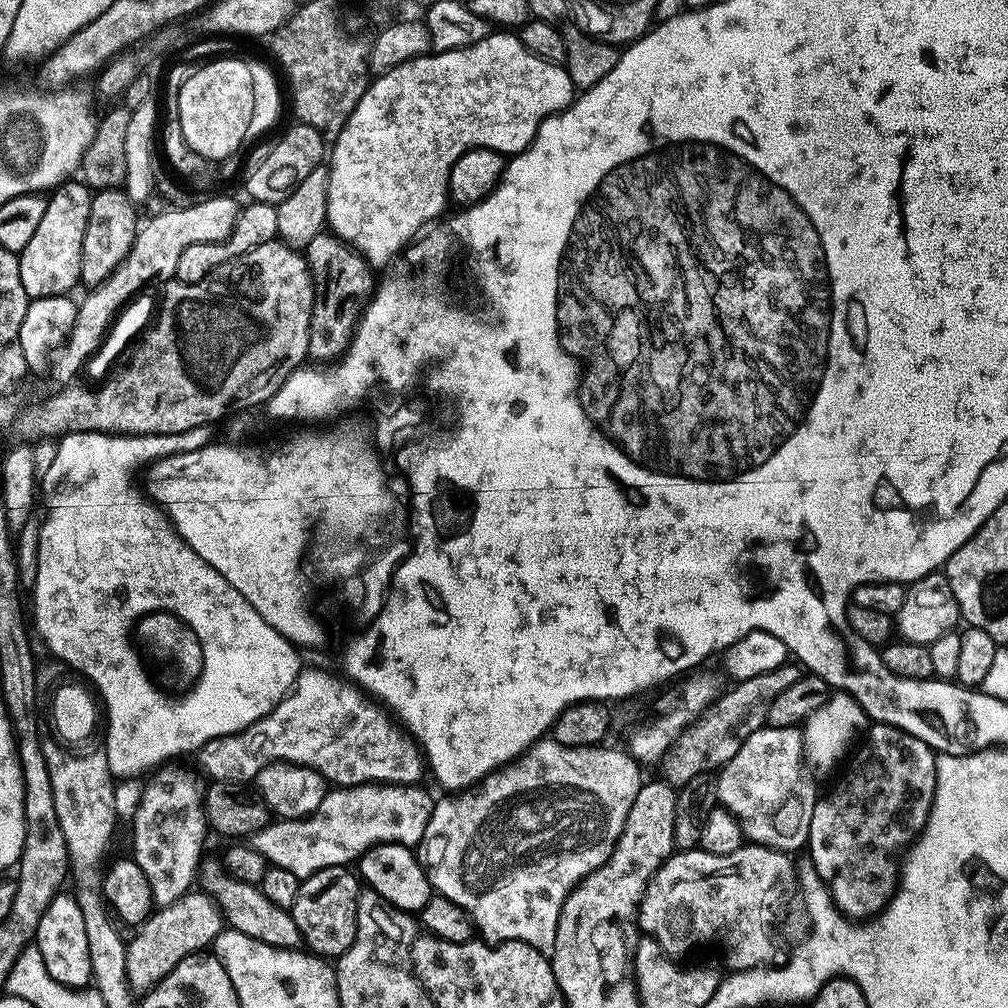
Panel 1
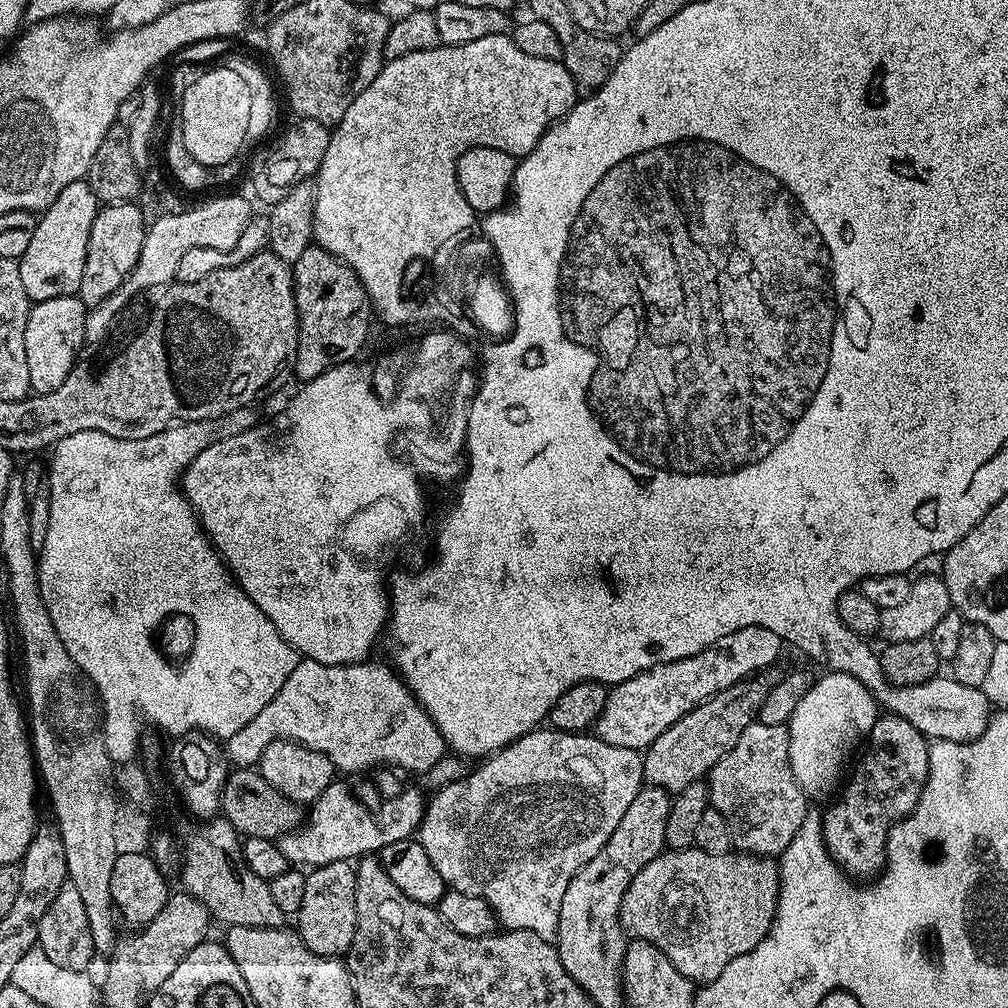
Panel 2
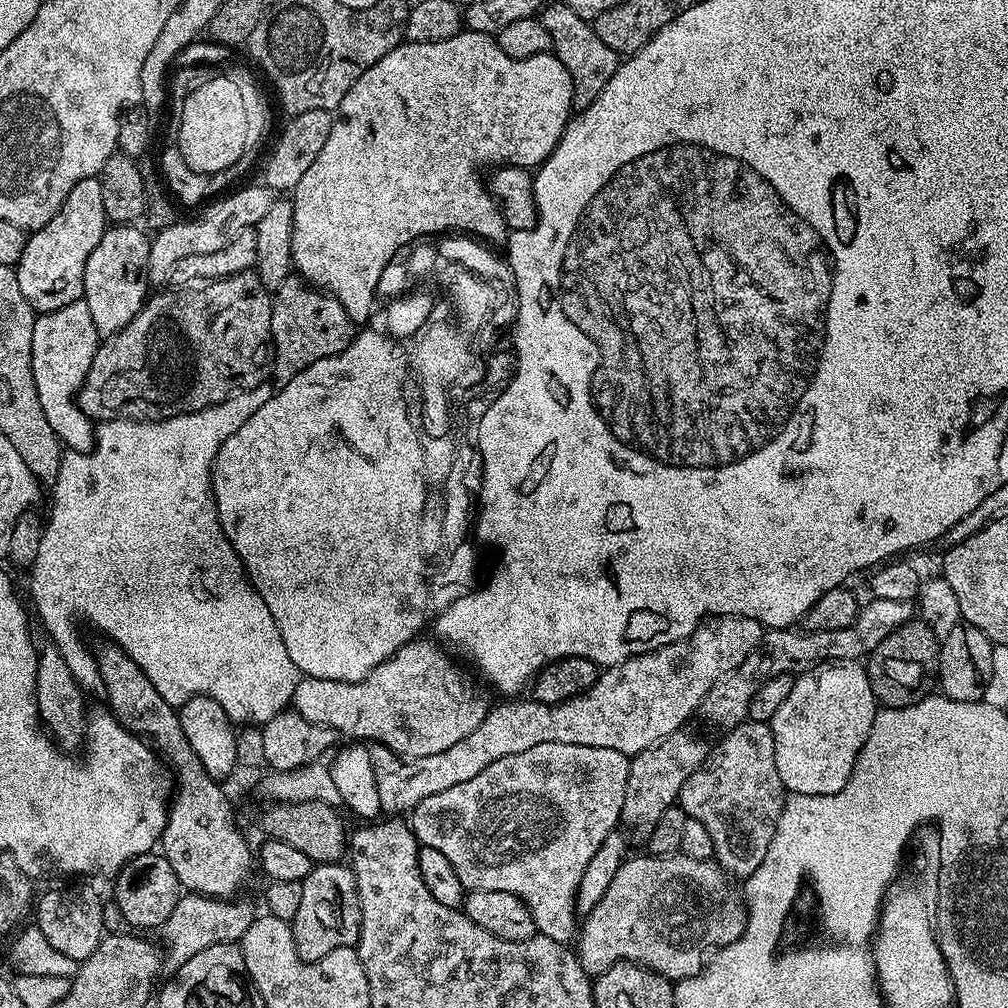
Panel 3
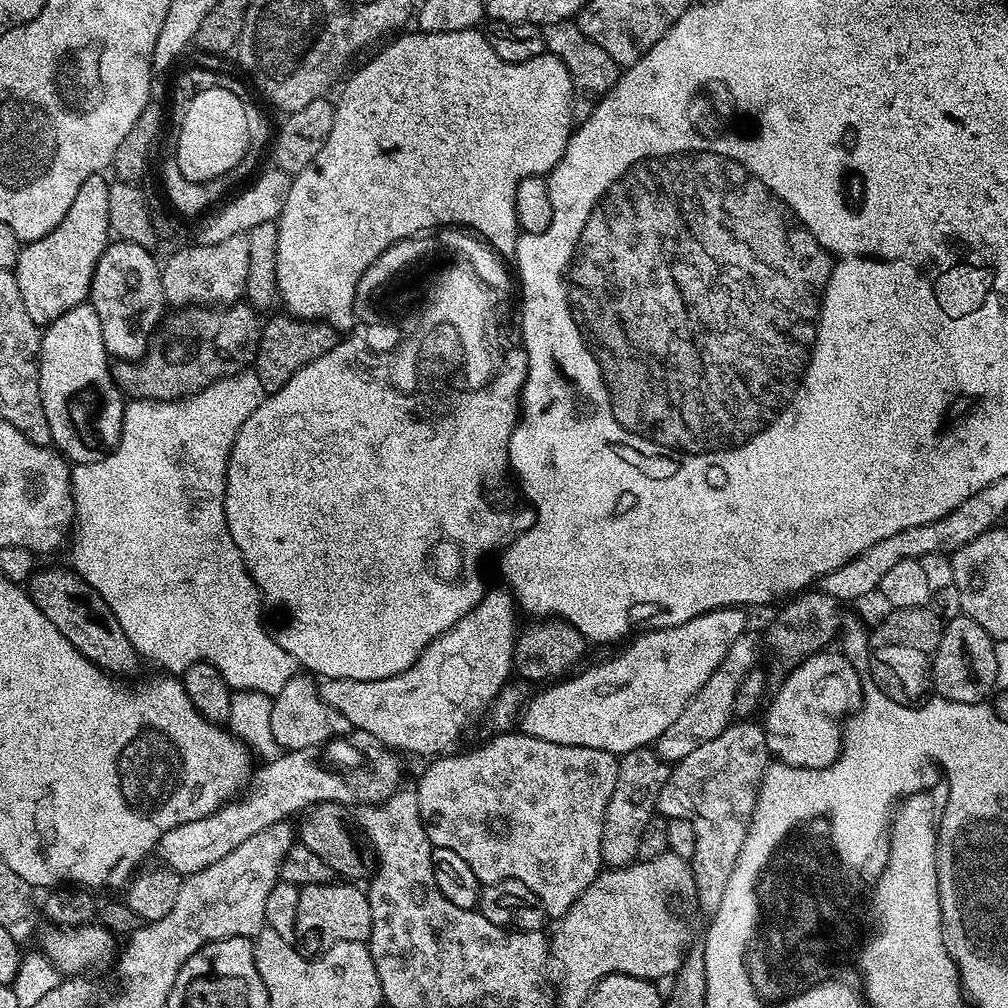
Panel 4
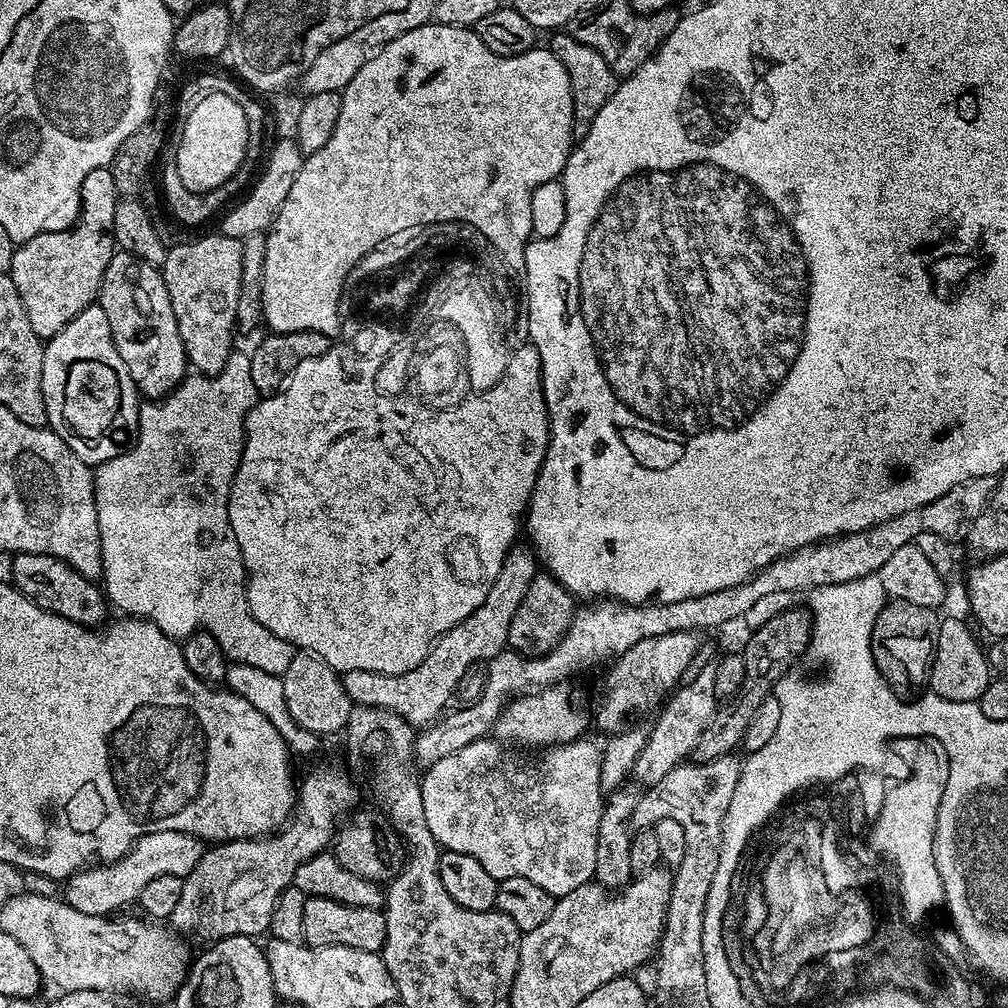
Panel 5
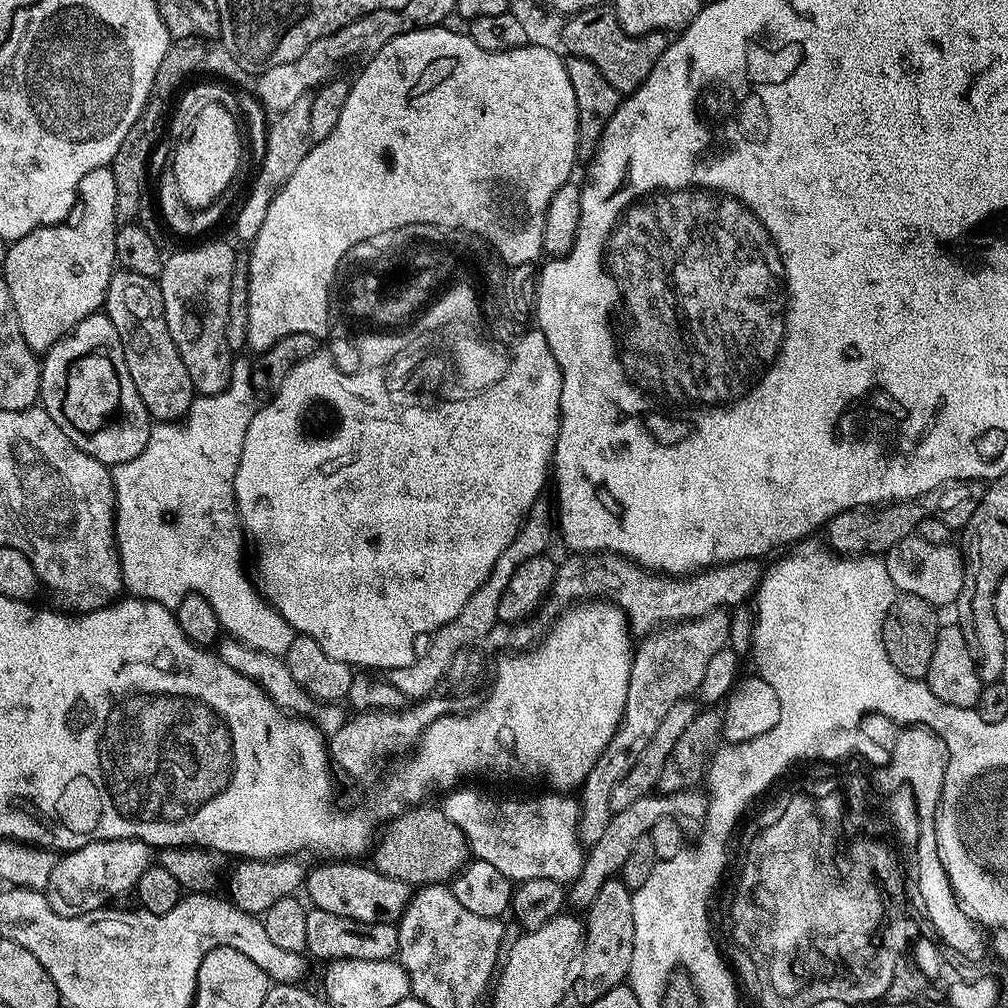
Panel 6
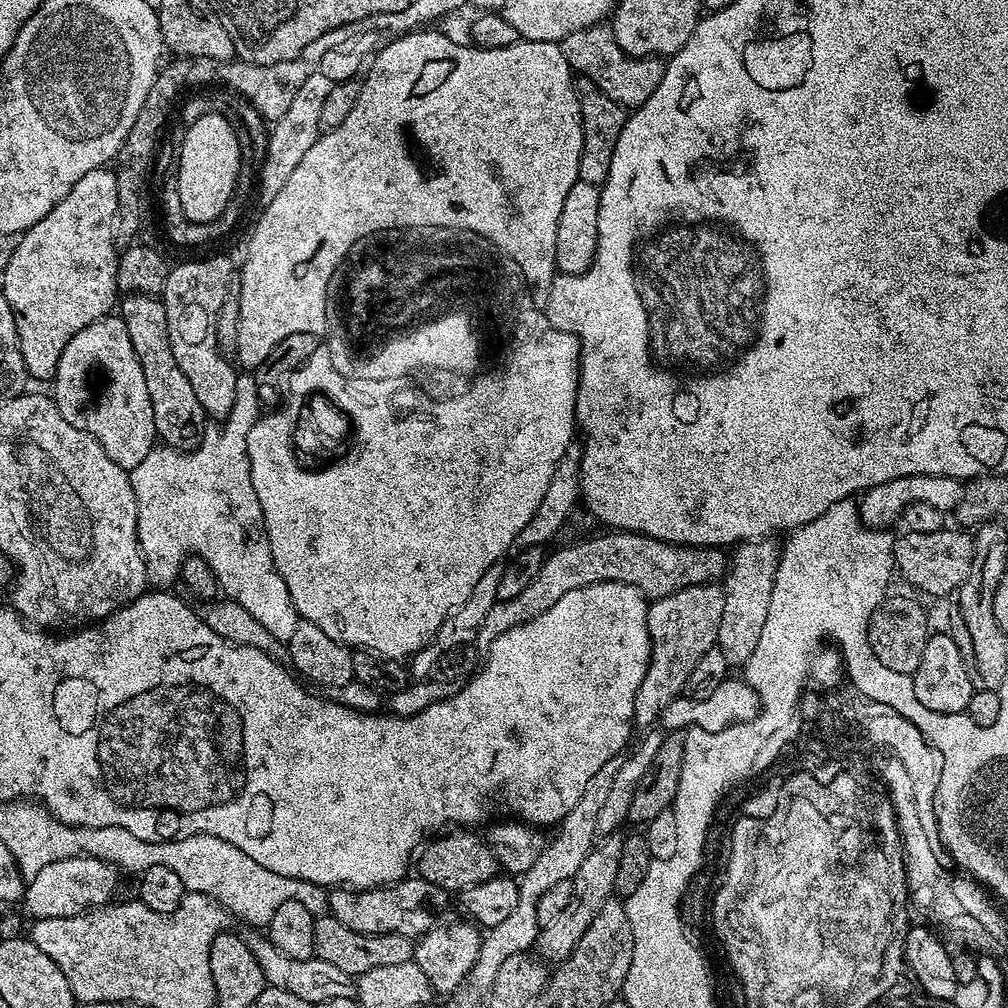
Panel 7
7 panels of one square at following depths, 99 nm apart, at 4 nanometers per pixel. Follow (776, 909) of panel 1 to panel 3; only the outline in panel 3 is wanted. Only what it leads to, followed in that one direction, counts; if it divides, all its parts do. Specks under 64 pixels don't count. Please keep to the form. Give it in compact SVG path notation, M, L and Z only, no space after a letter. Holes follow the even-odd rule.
M683 854L643 855L636 856L633 860L632 857L625 859L618 874L610 878L610 886L606 886L602 898L586 913L579 925L574 951L580 957L580 965L589 977L599 976L619 960L641 964L643 968L657 972L673 982L699 976L717 945L734 942L744 932L746 908L742 903L741 893L732 889L733 881L719 864Z

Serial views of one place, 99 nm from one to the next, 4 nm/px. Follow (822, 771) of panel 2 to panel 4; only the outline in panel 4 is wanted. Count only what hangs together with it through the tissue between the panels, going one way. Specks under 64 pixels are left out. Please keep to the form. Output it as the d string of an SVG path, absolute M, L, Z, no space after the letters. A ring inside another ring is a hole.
M821 650L806 657L785 675L788 677L781 682L776 697L767 701L768 713L762 719L766 746L779 763L789 768L823 770L834 763L837 753L828 752L828 724L859 709L862 679L856 673L857 665L843 651L832 651Z

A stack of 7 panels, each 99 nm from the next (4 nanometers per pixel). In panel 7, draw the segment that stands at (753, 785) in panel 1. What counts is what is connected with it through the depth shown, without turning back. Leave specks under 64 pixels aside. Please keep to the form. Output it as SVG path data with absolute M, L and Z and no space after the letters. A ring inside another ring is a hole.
M616 834L603 837L592 847L590 854L586 854L586 862L578 866L578 874L571 878L572 901L566 906L566 910L562 910L562 914L558 914L558 918L554 918L554 922L550 922L550 926L541 928L539 936L536 937L534 948L535 951L540 951L538 956L541 961L562 962L574 950L574 946L578 946L582 934L586 934L590 922L594 922L598 910L602 910L604 901L609 899L614 889L614 877L618 874L618 858L621 856L622 839Z

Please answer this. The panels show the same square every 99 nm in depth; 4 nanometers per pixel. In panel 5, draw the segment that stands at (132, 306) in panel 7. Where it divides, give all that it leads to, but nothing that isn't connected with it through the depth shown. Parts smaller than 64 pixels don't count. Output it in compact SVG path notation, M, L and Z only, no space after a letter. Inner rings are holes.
M113 251L110 266L106 266L106 274L102 274L98 303L106 310L114 346L122 362L126 362L137 393L145 401L169 396L184 380L189 362L178 334L178 322L174 318L174 306L170 306L163 271L155 264L142 262L142 258L134 254Z

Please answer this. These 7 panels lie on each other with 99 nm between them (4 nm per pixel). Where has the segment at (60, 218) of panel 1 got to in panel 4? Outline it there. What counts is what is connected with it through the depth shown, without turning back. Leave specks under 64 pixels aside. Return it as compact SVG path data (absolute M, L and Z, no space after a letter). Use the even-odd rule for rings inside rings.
M104 172L94 174L82 182L66 218L37 240L27 241L20 249L20 257L15 266L18 290L22 290L22 302L34 322L41 326L53 324L66 310L85 303L92 291L94 270L98 258L108 249L110 229L110 180Z

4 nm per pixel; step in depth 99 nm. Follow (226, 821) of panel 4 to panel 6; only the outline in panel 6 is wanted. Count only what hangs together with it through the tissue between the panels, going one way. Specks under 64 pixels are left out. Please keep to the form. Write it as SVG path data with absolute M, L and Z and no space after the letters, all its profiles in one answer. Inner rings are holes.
M90 840L53 863L46 889L50 906L63 916L81 916L111 905L115 896L135 889L153 860L153 849L140 840Z

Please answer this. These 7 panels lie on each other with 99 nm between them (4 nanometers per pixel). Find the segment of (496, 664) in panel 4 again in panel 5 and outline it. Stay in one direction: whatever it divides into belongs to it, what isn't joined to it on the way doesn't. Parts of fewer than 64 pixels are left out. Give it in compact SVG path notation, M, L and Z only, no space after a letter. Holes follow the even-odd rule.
M528 546L512 547L502 562L502 570L498 570L498 578L494 578L494 586L490 586L490 594L486 594L486 602L482 602L482 606L478 606L478 610L474 610L470 618L458 622L458 626L435 641L421 664L414 666L414 670L406 670L406 674L397 676L370 670L350 670L342 676L346 694L353 704L385 708L406 718L406 722L413 726L427 726L439 720L449 707L447 704L451 702L460 679L479 660L493 660L499 652L508 648L510 618L514 618L514 610L518 610L519 603L526 596L526 590L530 588L530 582L536 575L538 557L535 551Z

